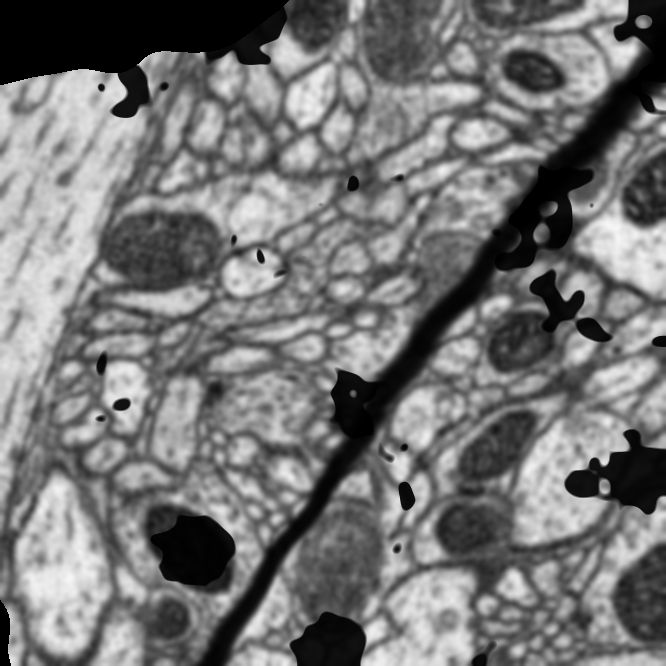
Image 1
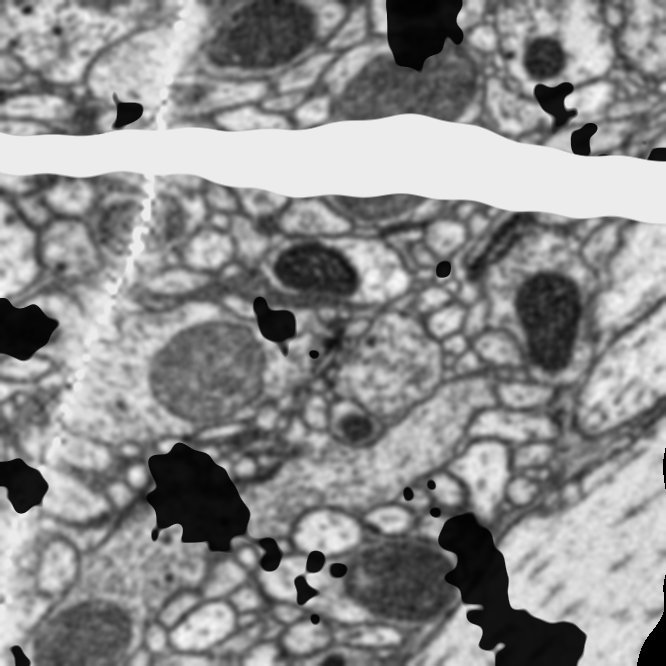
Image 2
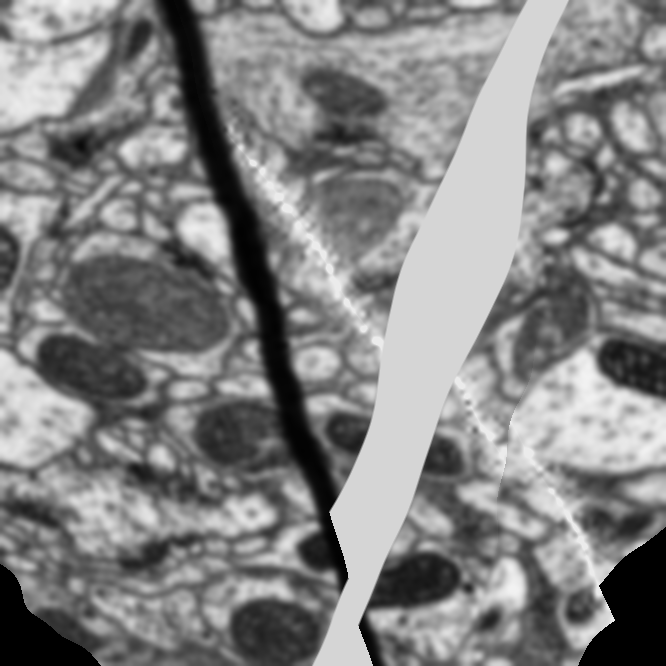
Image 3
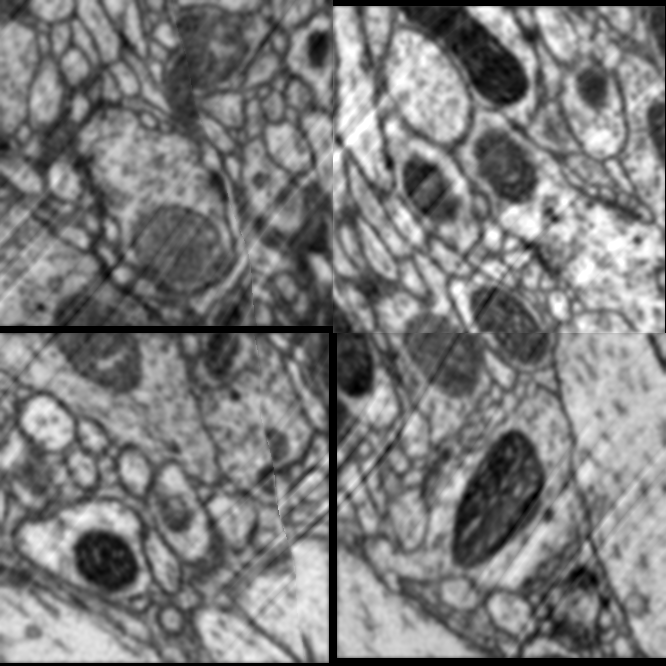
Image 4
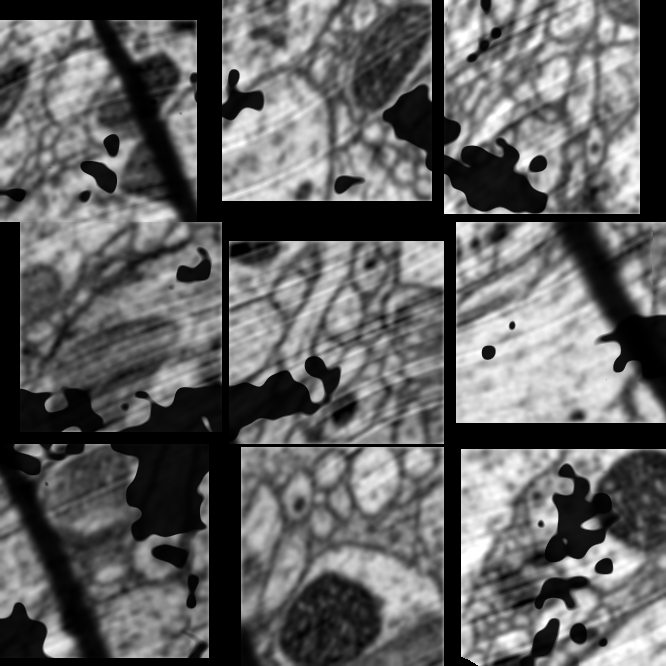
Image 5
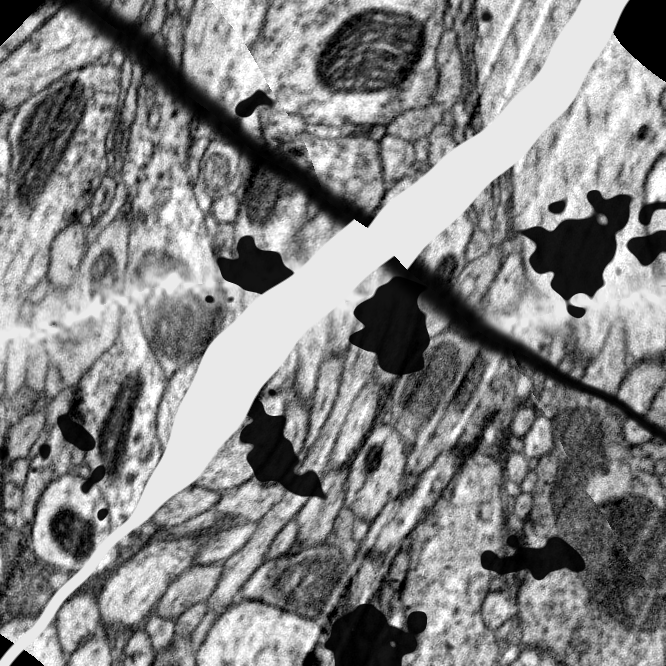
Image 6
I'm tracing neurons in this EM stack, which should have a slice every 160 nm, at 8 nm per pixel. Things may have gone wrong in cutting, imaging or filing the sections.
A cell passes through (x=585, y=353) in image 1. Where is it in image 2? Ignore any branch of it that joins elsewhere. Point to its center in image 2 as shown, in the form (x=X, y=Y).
(x=74, y=198)

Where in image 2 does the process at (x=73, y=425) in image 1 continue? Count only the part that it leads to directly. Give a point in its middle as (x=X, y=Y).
(x=515, y=428)

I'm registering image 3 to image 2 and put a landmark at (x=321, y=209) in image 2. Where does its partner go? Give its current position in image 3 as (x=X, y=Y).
(x=243, y=321)

